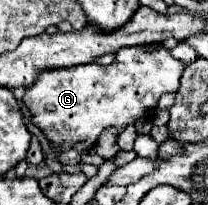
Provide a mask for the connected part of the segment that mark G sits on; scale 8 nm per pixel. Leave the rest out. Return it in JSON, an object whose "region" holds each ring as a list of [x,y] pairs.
{"region":[[[125,47],[117,51],[117,63],[113,65],[77,65],[67,69],[43,71],[35,77],[31,89],[25,91],[23,103],[31,113],[33,125],[37,125],[53,147],[89,151],[103,129],[125,129],[139,117],[149,117],[163,93],[179,89],[179,79],[185,63],[171,57],[165,47],[147,51],[145,47]]]}

